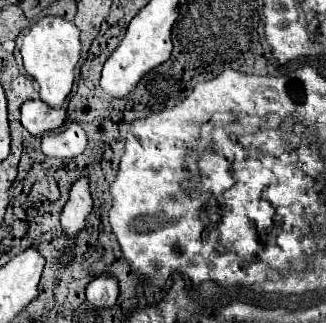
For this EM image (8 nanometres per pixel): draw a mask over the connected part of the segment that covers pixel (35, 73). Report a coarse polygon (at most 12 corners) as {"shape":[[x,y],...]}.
{"shape":[[42,17],[24,35],[24,69],[40,99],[60,107],[72,91],[80,31]]}

